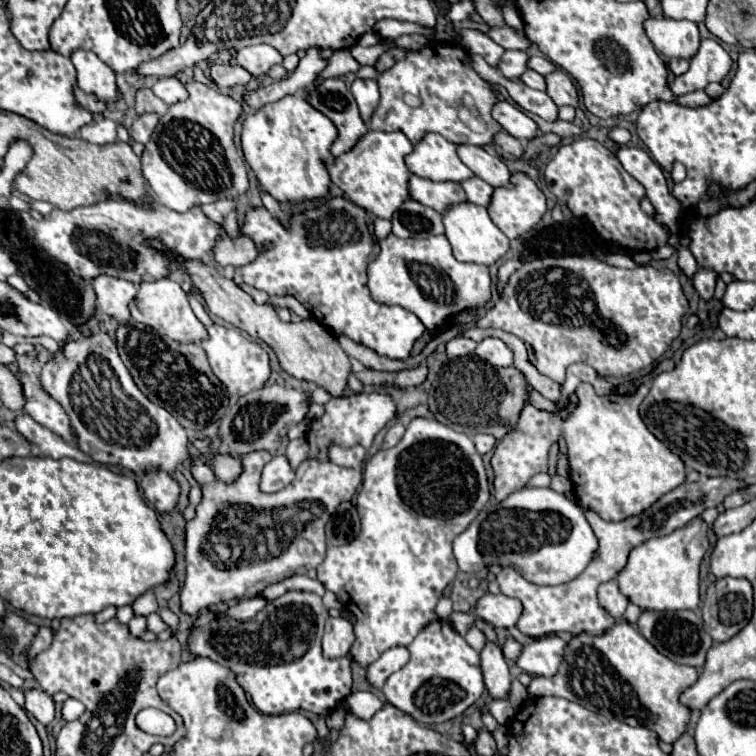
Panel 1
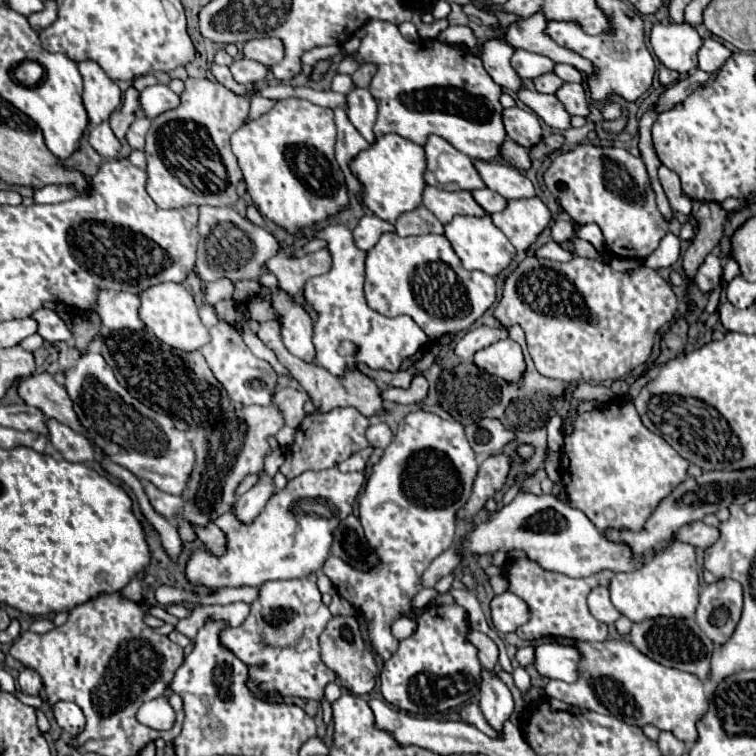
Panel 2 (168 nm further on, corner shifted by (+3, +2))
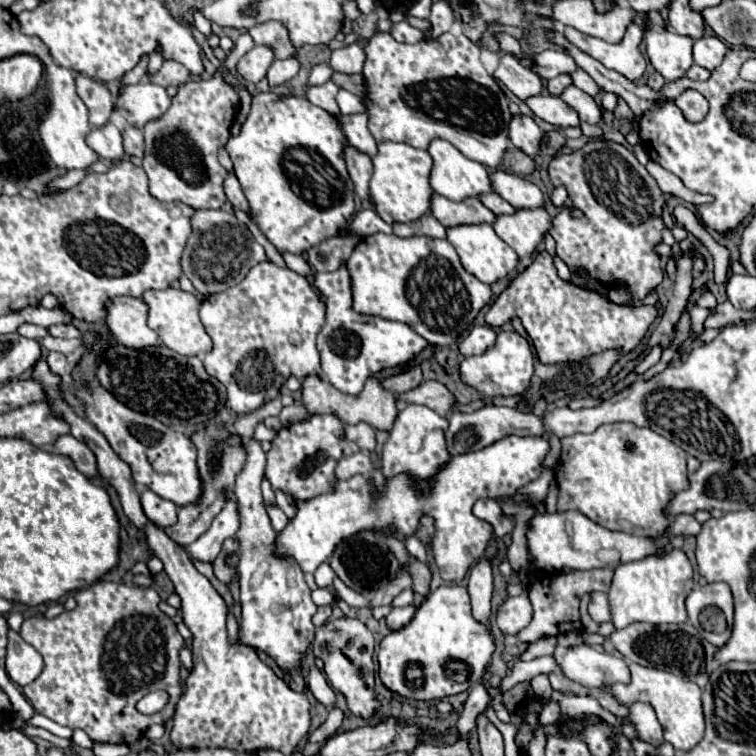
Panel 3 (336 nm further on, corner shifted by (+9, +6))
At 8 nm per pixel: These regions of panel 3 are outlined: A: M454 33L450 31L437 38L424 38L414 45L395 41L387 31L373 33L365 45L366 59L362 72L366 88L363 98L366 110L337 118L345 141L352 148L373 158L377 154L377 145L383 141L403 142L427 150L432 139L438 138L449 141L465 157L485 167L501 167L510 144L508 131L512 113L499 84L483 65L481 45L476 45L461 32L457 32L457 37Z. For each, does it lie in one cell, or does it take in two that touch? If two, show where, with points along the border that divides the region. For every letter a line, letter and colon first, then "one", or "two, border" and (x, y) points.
A: two, border (366, 110), (368, 130), (378, 143)

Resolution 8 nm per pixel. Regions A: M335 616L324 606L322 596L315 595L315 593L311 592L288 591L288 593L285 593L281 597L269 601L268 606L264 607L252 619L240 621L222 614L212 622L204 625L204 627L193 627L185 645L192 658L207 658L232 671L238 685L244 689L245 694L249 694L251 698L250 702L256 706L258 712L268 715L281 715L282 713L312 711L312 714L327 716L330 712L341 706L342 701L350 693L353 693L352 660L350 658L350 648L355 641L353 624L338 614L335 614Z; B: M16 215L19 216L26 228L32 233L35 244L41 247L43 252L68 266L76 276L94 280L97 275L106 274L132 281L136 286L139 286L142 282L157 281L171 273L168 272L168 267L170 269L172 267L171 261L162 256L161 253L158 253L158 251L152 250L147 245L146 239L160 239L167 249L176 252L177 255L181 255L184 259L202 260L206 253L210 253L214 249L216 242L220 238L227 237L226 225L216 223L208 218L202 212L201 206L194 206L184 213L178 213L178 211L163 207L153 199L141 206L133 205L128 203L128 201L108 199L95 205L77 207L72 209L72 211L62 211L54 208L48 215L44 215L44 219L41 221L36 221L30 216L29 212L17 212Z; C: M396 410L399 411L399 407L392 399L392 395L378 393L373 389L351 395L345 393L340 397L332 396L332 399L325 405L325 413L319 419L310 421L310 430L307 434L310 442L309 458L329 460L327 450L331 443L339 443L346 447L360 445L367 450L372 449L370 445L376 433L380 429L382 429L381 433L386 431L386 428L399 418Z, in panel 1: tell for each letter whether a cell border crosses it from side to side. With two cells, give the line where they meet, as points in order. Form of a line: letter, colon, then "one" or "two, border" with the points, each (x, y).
A: two, border (330, 613), (324, 622), (321, 641), (322, 653), (328, 658), (349, 657)
B: one
C: one

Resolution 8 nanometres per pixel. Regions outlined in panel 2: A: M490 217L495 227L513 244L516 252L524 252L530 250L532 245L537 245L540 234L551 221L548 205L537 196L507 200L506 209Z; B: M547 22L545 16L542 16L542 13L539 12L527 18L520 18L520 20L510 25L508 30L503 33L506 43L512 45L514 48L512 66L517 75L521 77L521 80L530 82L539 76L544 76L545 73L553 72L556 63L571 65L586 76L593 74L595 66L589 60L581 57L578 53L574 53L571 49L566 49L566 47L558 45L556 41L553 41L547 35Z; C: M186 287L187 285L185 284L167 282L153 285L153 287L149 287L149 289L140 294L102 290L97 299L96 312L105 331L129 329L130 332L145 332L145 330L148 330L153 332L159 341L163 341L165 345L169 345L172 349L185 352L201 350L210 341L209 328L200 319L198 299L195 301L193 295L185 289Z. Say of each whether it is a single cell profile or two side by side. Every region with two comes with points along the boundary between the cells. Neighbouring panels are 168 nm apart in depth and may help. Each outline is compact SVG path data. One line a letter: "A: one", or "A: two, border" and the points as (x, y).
A: one
B: two, border (514, 49), (522, 48), (543, 54), (555, 63)
C: two, border (139, 294), (137, 314), (146, 329)

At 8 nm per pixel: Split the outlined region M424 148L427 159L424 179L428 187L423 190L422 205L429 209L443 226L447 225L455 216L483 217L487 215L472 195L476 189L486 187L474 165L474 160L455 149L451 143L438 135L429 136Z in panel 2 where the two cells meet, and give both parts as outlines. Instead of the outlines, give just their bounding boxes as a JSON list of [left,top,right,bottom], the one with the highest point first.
[[424,136,486,192],[422,186,487,226]]

